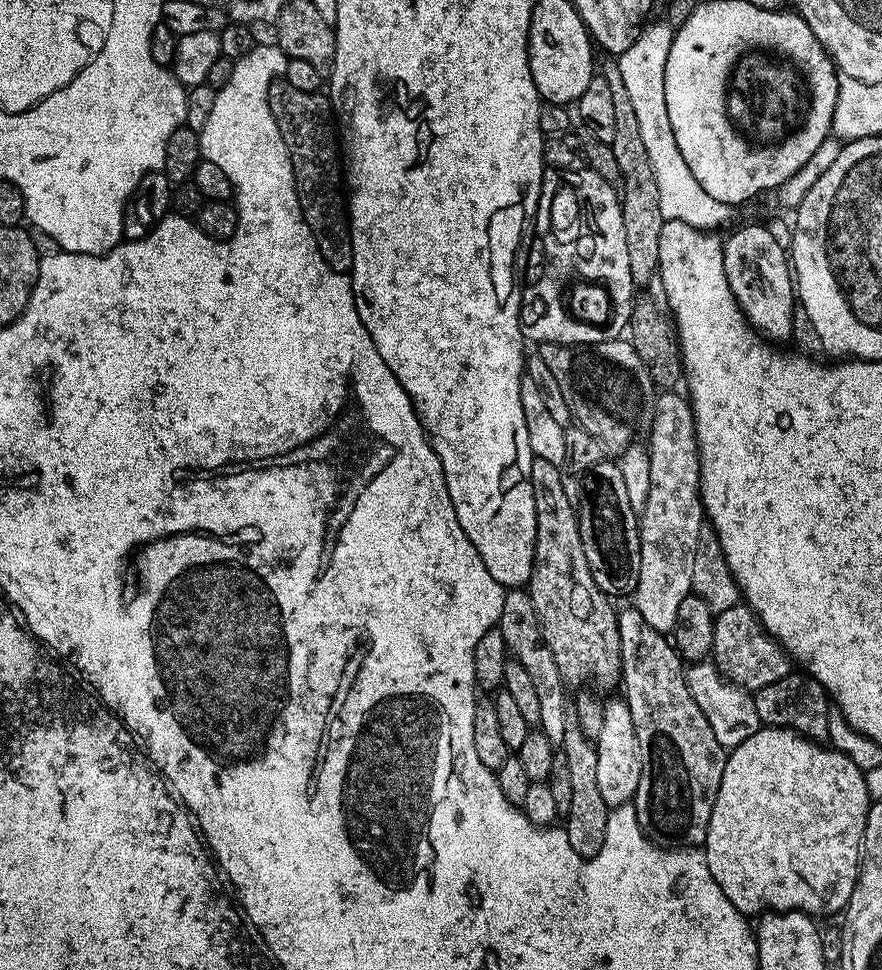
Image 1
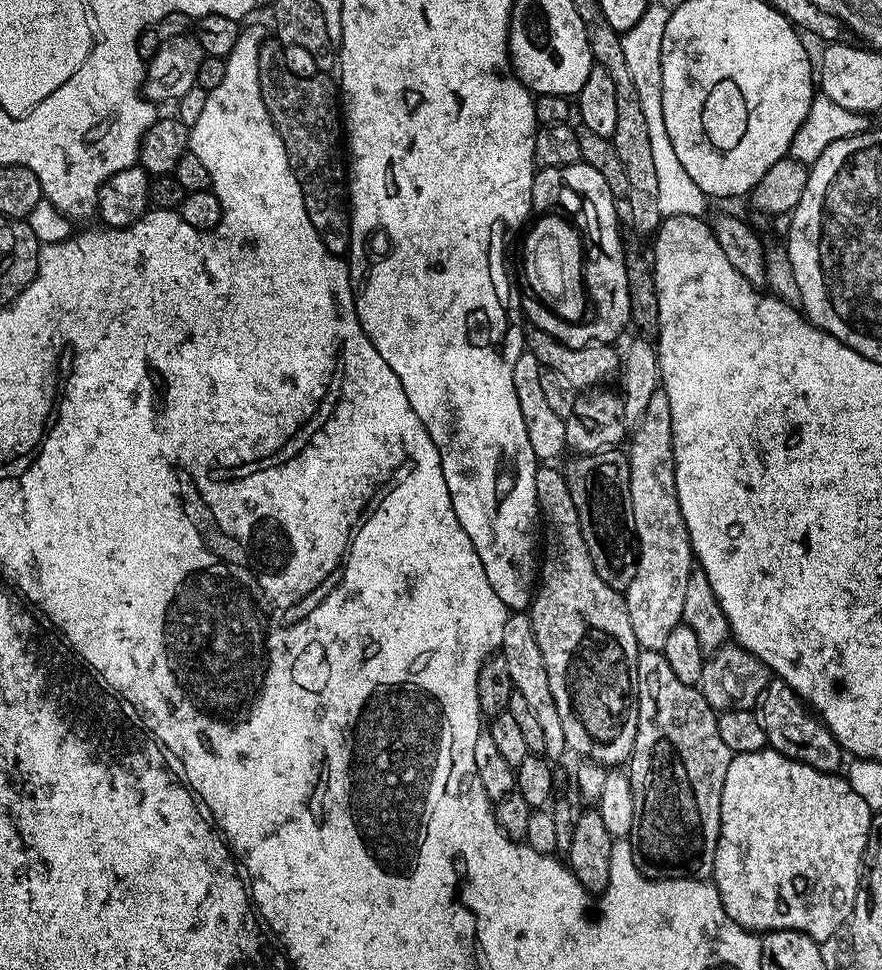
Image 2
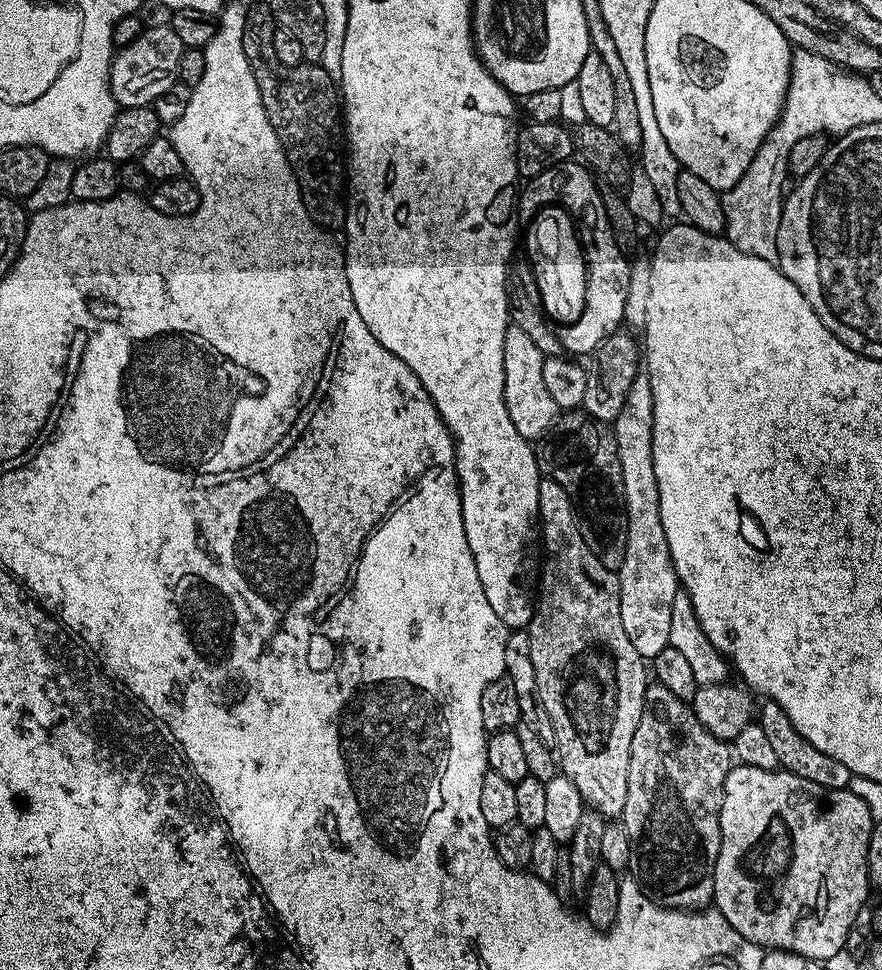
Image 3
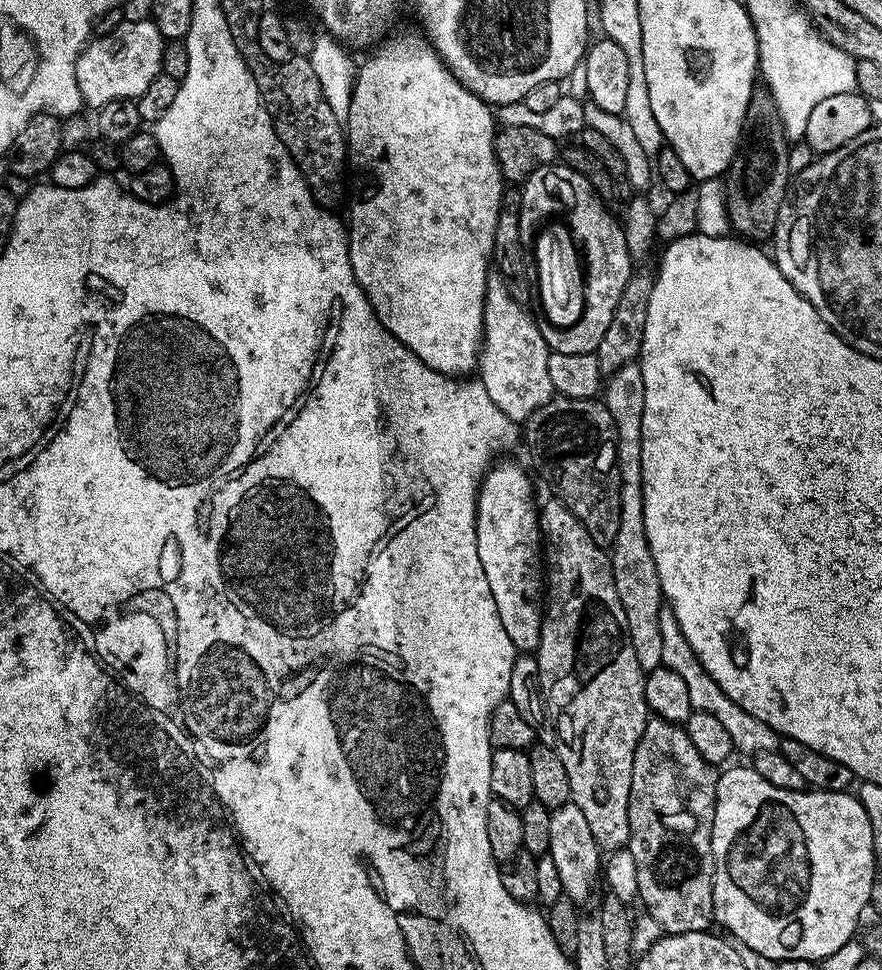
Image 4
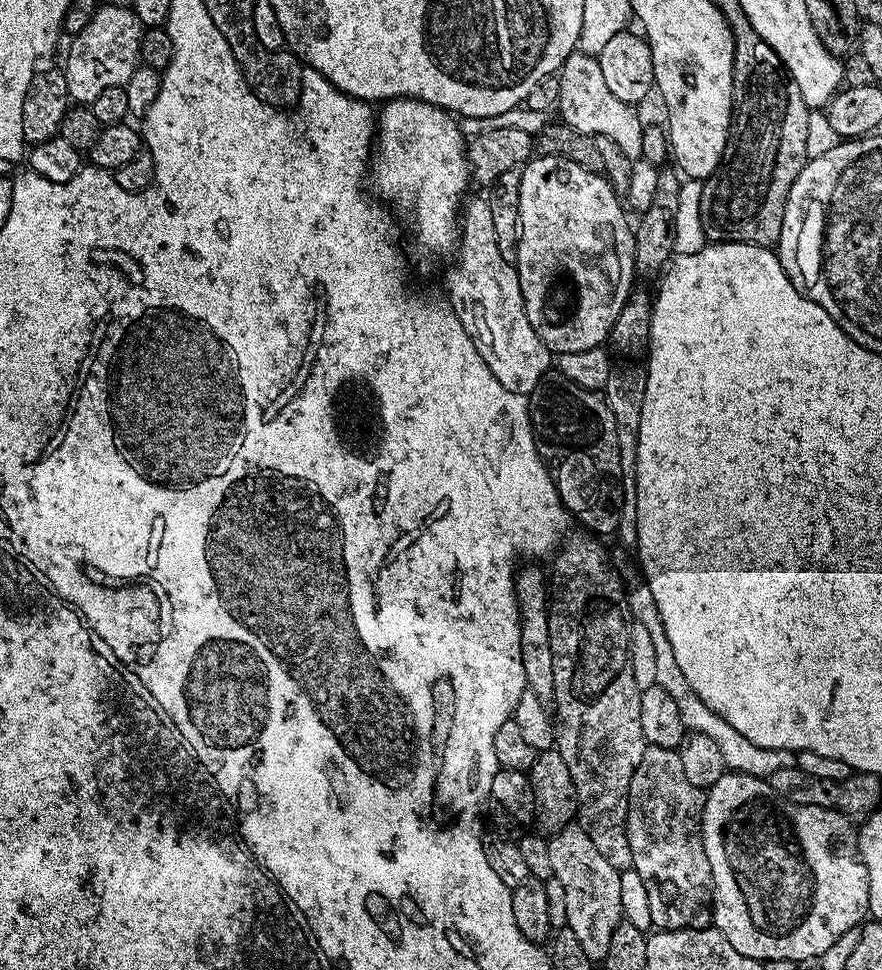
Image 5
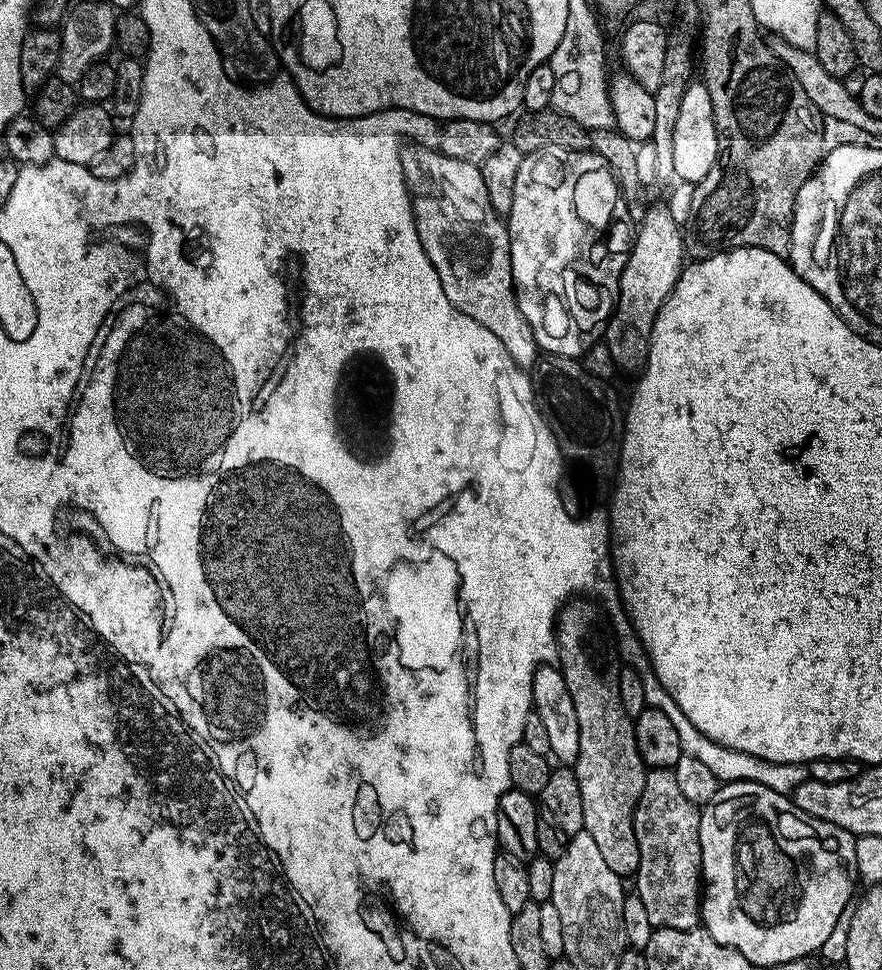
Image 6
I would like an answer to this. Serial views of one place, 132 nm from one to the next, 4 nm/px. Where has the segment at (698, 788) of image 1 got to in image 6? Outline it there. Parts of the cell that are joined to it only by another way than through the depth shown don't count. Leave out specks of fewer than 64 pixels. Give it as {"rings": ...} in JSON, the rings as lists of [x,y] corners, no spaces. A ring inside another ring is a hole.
{"rings":[[[648,768],[642,794],[634,810],[634,834],[638,838],[638,870],[634,877],[635,895],[642,898],[653,929],[692,929],[702,917],[701,809],[678,786],[670,768]]]}

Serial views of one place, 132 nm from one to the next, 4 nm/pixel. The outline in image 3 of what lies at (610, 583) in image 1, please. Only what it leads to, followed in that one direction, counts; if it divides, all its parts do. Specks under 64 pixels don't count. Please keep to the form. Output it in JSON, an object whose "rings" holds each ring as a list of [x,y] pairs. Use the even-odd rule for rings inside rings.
{"rings":[[[564,410],[557,415],[551,430],[535,445],[534,451],[536,464],[541,473],[547,479],[558,482],[558,486],[562,486],[562,490],[566,490],[566,494],[572,500],[581,519],[582,538],[586,546],[590,546],[594,558],[598,558],[602,566],[619,570],[622,566],[622,558],[626,558],[626,526],[628,523],[622,490],[622,462],[618,462],[618,442],[615,431],[583,410]]]}

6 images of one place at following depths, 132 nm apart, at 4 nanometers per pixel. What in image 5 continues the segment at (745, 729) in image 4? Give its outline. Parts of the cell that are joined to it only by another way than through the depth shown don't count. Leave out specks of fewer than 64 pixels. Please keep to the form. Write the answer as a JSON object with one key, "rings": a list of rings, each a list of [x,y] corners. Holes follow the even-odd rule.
{"rings":[[[629,591],[627,593],[628,606],[635,623],[642,625],[649,632],[650,638],[654,638],[656,684],[662,690],[666,690],[666,694],[670,694],[670,698],[674,698],[674,702],[678,702],[678,710],[682,714],[685,729],[688,732],[706,734],[706,738],[712,739],[718,745],[718,750],[722,750],[722,758],[727,771],[741,772],[743,776],[757,776],[760,780],[767,780],[770,774],[775,774],[778,770],[790,770],[796,767],[797,753],[790,750],[770,750],[762,746],[754,746],[754,742],[750,742],[750,738],[745,738],[739,730],[734,730],[734,726],[730,726],[730,722],[726,722],[726,718],[722,718],[722,714],[714,714],[714,710],[710,710],[710,706],[706,706],[706,702],[702,702],[702,698],[698,698],[698,694],[694,692],[690,682],[686,682],[685,675],[678,667],[678,661],[674,658],[674,650],[670,647],[670,640],[666,638],[666,632],[658,618],[651,596],[643,591],[640,592]]]}

